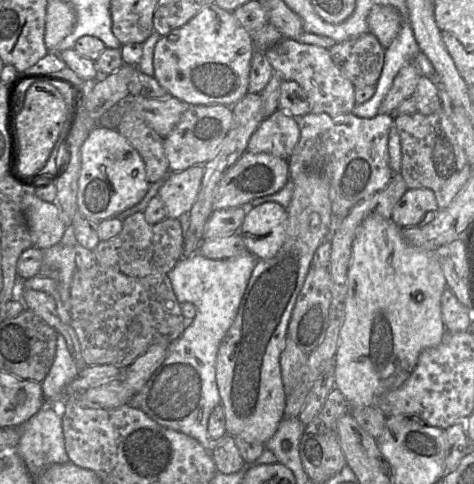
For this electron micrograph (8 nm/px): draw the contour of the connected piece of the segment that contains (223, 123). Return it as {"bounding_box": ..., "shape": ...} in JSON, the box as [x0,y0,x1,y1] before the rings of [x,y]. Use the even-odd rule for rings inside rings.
{"bounding_box":[163,105,233,172],"shape":[[[226,105],[189,106],[172,131],[164,137],[163,148],[170,172],[204,165],[217,152],[233,124],[232,109]]]}

